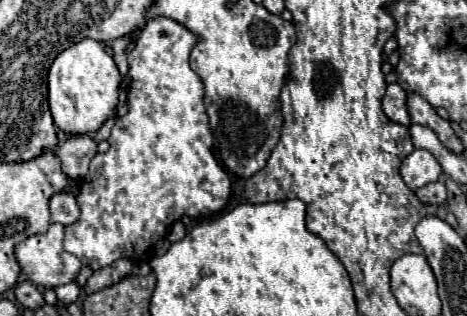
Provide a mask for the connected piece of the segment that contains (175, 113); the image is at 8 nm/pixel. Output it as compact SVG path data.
M153 17L139 33L133 51L127 53L131 77L127 95L129 111L115 121L109 137L109 151L93 157L81 193L77 195L81 217L65 227L65 251L79 257L81 263L91 269L111 265L121 257L147 261L149 249L167 235L173 221L183 215L193 219L209 217L221 213L227 206L231 181L213 155L213 135L203 103L203 81L189 67L189 53L195 43L199 43L199 37L189 29L183 29L177 21L171 21L169 17Z

